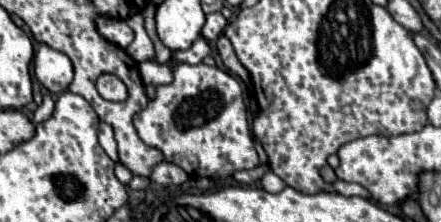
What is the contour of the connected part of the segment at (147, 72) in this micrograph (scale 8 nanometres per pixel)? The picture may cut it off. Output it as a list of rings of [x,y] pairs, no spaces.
[[[142,62],[140,64],[140,78],[144,84],[160,86],[160,84],[170,84],[172,82],[172,70],[168,64],[160,62]]]

